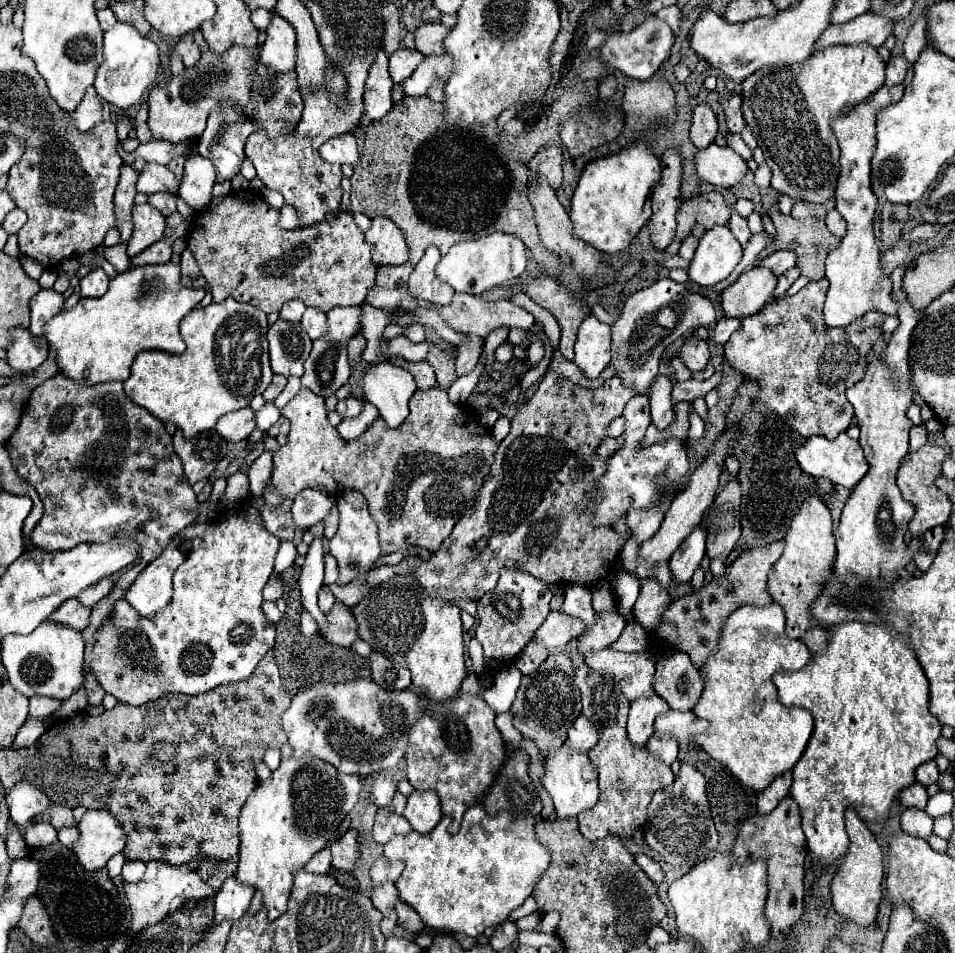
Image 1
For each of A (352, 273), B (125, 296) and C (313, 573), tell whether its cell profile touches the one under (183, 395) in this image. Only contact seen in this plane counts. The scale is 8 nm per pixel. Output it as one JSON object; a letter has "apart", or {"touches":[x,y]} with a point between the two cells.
{"A":{"touches":[243,302]},"B":{"touches":[163,350]},"C":"apart"}

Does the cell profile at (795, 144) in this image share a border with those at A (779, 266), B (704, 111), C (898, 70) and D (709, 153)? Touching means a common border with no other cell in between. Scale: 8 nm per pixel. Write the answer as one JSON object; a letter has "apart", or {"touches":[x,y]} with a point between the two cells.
{"A":"apart","B":"apart","C":{"touches":[884,74]},"D":"apart"}

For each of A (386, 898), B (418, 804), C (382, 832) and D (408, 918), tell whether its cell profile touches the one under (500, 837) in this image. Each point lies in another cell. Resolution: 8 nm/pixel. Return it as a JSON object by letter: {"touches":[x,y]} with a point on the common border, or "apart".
{"A":{"touches":[397,890]},"B":{"touches":[428,832]},"C":{"touches":[397,834]},"D":{"touches":[414,909]}}

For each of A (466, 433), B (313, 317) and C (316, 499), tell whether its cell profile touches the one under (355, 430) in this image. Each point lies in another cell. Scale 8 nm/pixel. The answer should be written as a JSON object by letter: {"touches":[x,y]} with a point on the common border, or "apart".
{"A":{"touches":[358,436]},"B":"apart","C":"apart"}

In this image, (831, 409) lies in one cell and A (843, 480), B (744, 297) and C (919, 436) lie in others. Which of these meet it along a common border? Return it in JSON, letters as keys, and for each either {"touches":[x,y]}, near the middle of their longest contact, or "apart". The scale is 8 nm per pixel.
{"A":{"touches":[824,436]},"B":{"touches":[759,311]},"C":"apart"}

